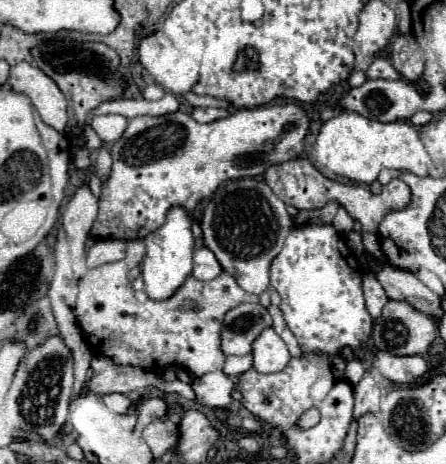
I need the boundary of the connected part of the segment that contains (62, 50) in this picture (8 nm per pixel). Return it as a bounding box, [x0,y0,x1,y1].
[32,39,128,169]

